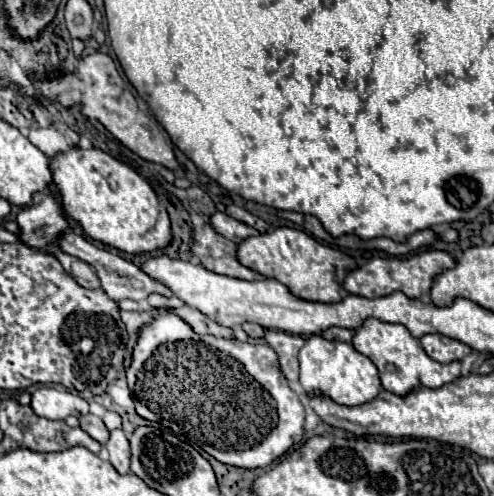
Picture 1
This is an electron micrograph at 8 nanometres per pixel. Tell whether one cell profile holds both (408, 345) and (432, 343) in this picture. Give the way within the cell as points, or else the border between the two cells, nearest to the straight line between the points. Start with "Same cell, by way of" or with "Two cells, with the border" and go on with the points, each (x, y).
Two cells, with the border (420, 339), (423, 350), (433, 360), (443, 364), (461, 361)

